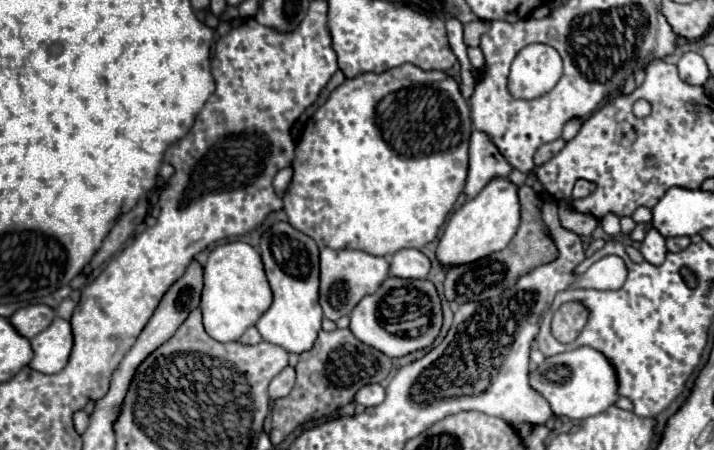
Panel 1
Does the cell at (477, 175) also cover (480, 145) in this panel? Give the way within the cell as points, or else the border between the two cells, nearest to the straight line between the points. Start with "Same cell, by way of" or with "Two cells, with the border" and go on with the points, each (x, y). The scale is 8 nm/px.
Same cell, by way of (477, 159)

